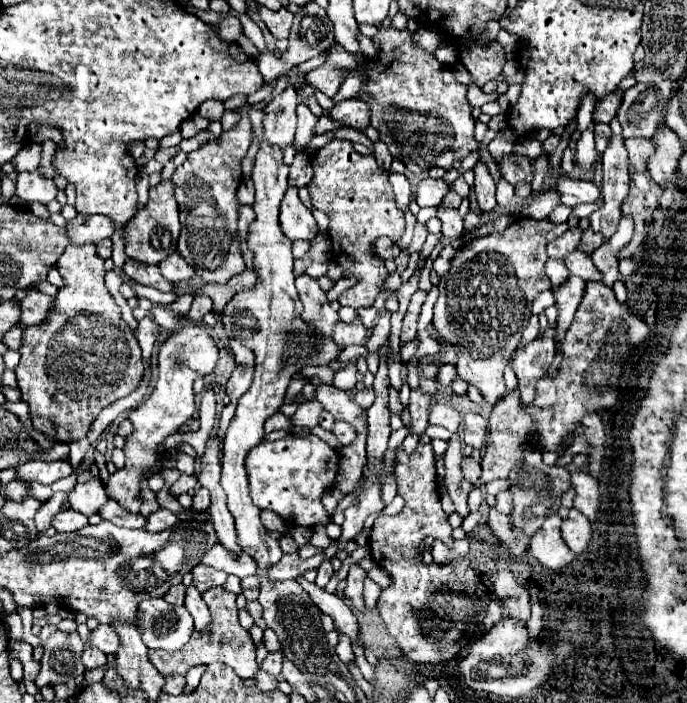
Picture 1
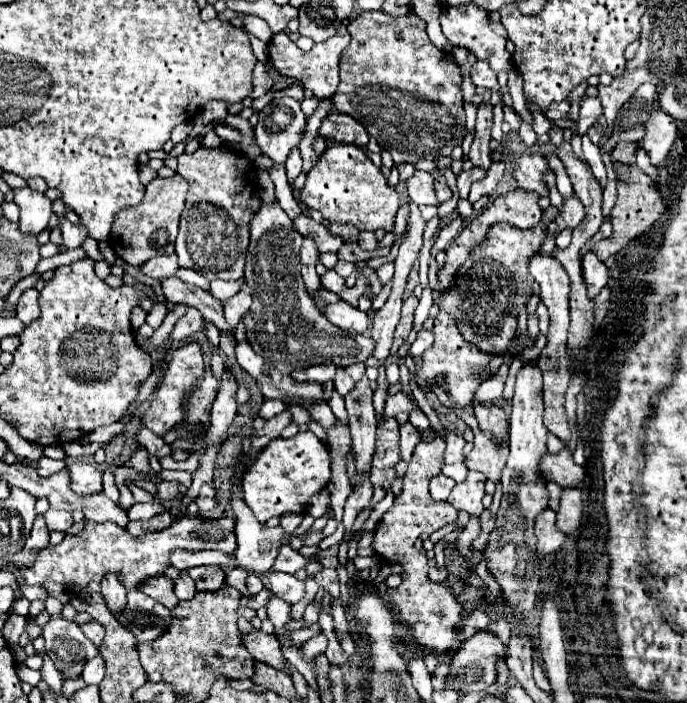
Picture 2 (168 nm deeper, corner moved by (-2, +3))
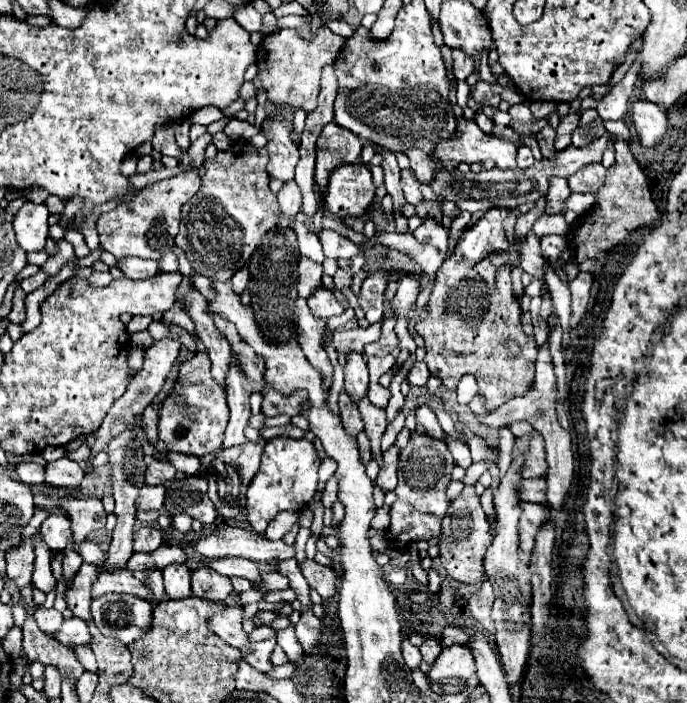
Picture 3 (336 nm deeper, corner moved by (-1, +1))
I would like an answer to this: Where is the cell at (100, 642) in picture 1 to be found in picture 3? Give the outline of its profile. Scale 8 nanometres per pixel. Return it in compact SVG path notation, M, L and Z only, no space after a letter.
M70 618L70 620L64 620L64 624L60 626L58 634L54 634L54 638L56 638L60 644L64 644L64 646L90 644L88 624L82 622L82 618Z

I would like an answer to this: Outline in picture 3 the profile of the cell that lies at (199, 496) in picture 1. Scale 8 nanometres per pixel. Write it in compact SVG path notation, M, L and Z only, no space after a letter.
M184 476L184 478L176 478L174 482L170 482L170 484L166 486L164 514L172 518L174 514L182 514L182 512L184 512L184 514L190 514L192 518L200 520L202 524L212 524L212 522L216 520L218 512L216 512L214 504L210 502L206 490L208 490L208 482L206 482L204 476Z

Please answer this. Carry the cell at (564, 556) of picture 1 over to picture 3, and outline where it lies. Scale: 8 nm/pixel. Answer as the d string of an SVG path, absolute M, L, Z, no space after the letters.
M522 502L522 516L518 522L518 536L520 536L520 558L524 562L530 560L532 554L532 546L534 546L534 536L538 532L538 528L546 522L546 518L550 516L550 510L546 510L546 506L540 504L532 504L532 502Z

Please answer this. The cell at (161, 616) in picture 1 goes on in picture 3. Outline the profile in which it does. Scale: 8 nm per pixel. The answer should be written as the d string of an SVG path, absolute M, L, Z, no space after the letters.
M104 594L100 598L94 598L90 612L98 630L110 638L118 638L122 644L130 644L138 638L144 638L152 622L152 604L128 594Z

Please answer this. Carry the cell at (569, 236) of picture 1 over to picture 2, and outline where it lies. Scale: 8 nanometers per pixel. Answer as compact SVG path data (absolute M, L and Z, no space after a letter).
M567 198L563 208L561 208L561 212L559 212L559 216L555 218L555 222L551 222L547 226L547 234L555 238L563 228L579 226L583 216L585 216L585 208L583 208L581 200L579 198Z

